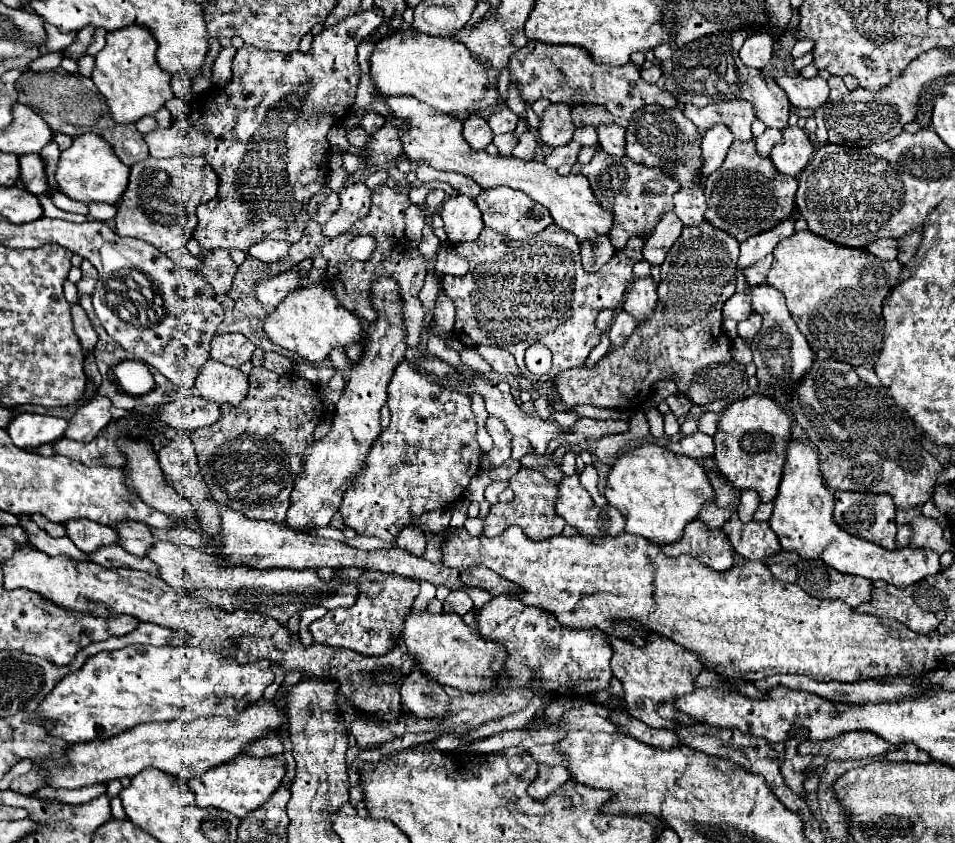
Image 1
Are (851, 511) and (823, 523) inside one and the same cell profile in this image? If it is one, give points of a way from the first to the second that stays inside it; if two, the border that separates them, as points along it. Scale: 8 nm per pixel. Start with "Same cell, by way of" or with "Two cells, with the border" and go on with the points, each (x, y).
Two cells, with the border (833, 493), (835, 496), (834, 518), (837, 525), (847, 531), (847, 533), (867, 541), (872, 541), (872, 544), (874, 544)

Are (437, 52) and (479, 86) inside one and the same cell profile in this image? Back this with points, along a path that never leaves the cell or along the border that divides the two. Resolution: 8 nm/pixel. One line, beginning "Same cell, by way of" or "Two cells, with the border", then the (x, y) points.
Same cell, by way of (457, 72)

